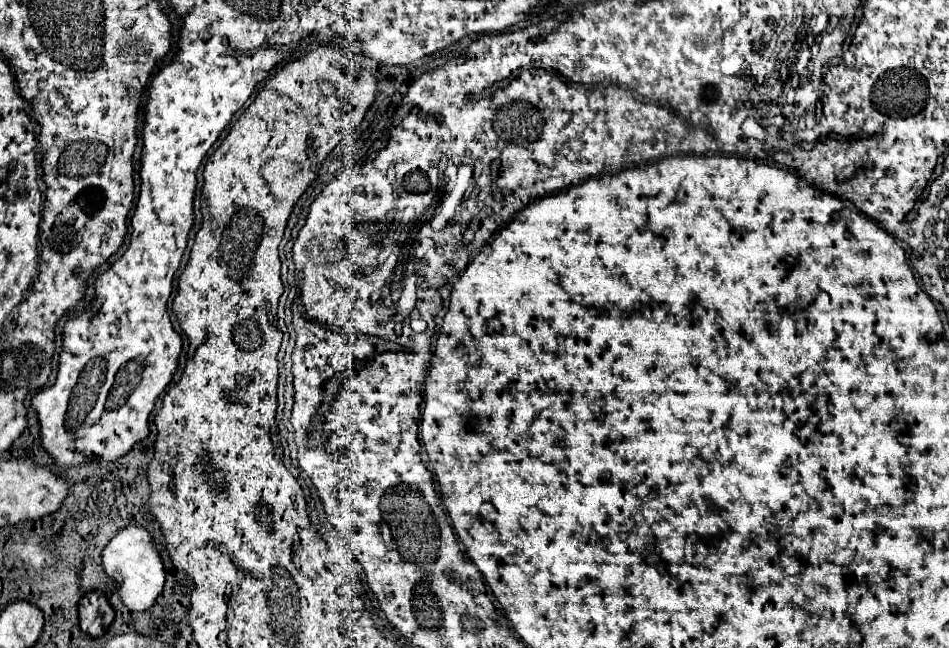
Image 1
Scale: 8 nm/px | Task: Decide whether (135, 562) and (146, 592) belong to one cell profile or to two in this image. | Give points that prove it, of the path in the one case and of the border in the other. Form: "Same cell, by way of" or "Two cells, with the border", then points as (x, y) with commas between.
Same cell, by way of (145, 591)

